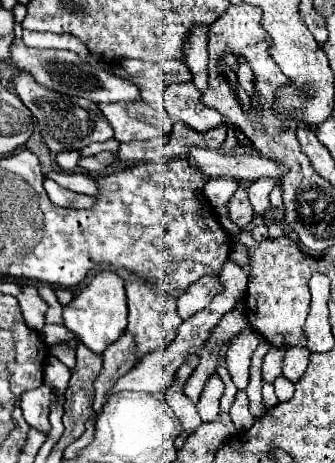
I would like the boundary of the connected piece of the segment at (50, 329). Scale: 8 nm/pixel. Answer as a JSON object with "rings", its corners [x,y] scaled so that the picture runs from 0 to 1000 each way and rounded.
{"rings":[[[131,702],[125,728],[143,745],[167,745],[167,741],[191,741],[191,737],[221,732],[221,719],[209,711],[197,711],[191,702]]]}

